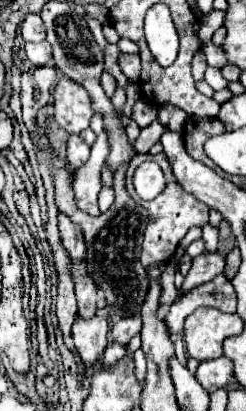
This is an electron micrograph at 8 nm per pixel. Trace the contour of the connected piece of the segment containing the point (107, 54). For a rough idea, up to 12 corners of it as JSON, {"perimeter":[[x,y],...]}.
{"perimeter":[[116,45],[104,49],[104,71],[114,75],[120,87],[128,79],[118,67]]}

